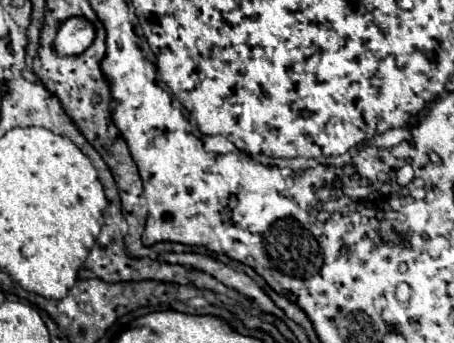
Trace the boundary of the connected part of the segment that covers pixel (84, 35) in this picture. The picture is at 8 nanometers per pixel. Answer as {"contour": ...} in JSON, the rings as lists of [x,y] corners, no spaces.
{"contour":[[[69,18],[61,24],[57,38],[55,38],[55,50],[61,56],[75,56],[85,52],[93,42],[95,26],[87,18]]]}

